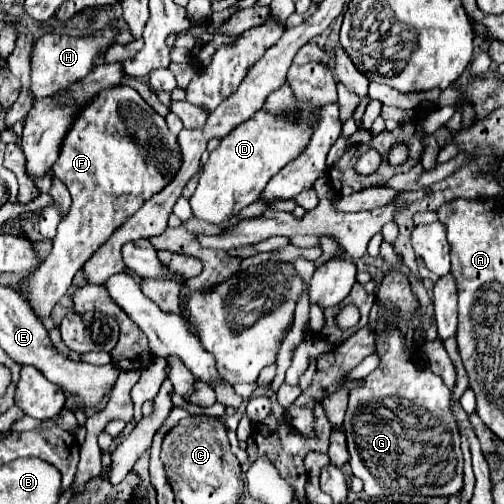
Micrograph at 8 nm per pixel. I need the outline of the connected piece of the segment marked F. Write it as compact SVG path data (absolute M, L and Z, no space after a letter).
M117 85L99 91L99 95L77 113L63 139L59 159L53 165L53 175L67 185L73 197L71 211L57 227L51 255L39 269L23 279L19 287L19 293L31 303L39 319L51 315L83 263L117 227L173 179L179 165L177 137L167 129L165 119L147 107L135 89Z

